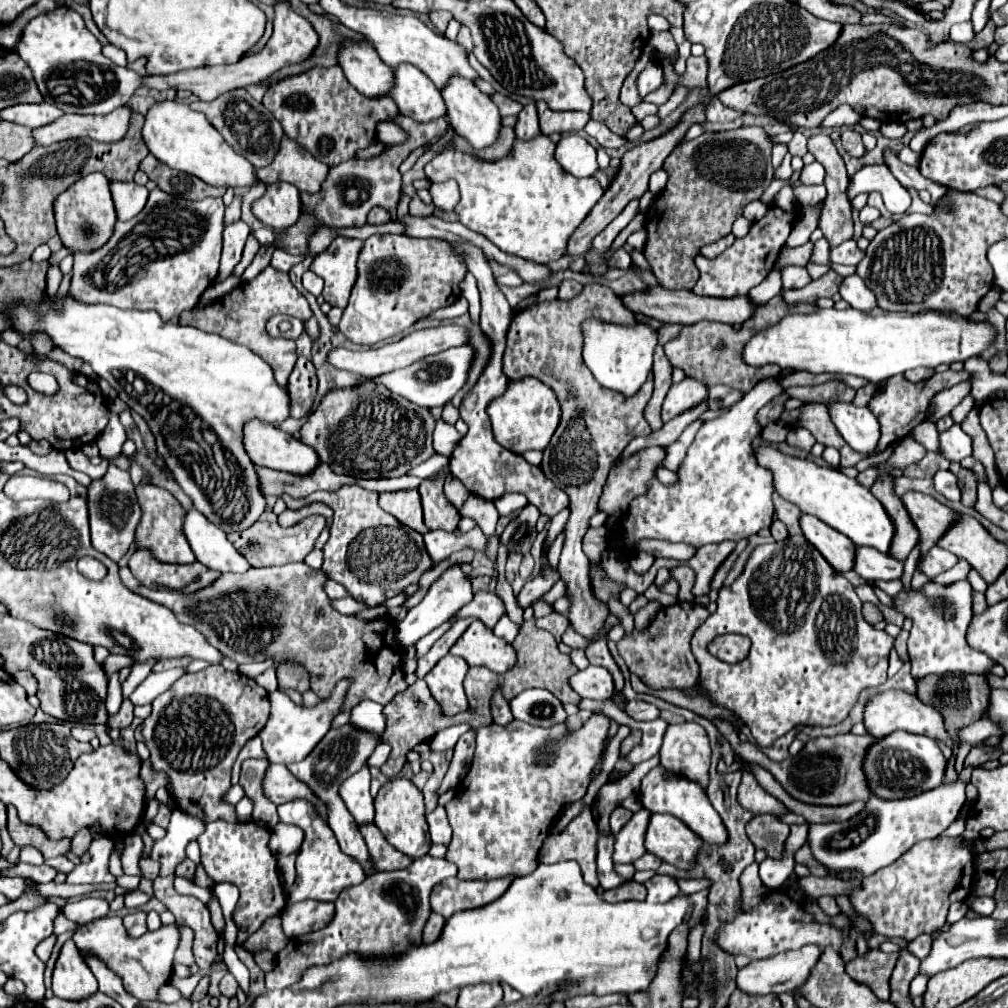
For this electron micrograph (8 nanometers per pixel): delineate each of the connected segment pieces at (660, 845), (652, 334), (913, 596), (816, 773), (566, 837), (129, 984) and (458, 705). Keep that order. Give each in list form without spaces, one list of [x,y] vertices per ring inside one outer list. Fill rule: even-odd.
[[[671,814],[649,816],[649,826],[645,834],[647,852],[677,868],[689,870],[695,862],[699,846],[701,838],[691,832],[687,824],[679,822],[679,818],[673,818]]]
[[[587,318],[581,324],[581,334],[583,334],[583,360],[597,378],[597,382],[609,390],[623,394],[625,398],[635,396],[651,374],[653,350],[657,346],[657,332],[641,322],[637,322],[635,326],[625,326],[605,322],[599,318]]]
[[[959,580],[951,586],[939,586],[935,582],[927,582],[927,586],[923,586],[921,592],[899,592],[897,600],[895,600],[895,608],[899,612],[903,612],[907,618],[913,620],[913,628],[909,634],[909,658],[911,658],[911,676],[915,682],[919,682],[921,678],[925,678],[927,674],[945,674],[945,672],[973,672],[973,674],[985,674],[995,662],[991,662],[991,658],[987,658],[987,654],[973,650],[967,640],[965,640],[965,632],[967,626],[971,622],[971,584],[969,580]]]
[[[839,734],[833,738],[813,738],[809,740],[797,756],[791,756],[783,762],[771,762],[769,758],[761,764],[769,770],[777,782],[797,800],[819,806],[843,806],[855,800],[867,800],[871,796],[867,776],[863,770],[863,758],[869,746],[875,742],[873,736],[855,736]]]
[[[585,808],[575,820],[569,822],[569,826],[559,834],[549,834],[541,846],[539,862],[553,864],[559,860],[575,860],[581,866],[583,878],[589,886],[599,890],[597,880],[597,824],[593,820],[593,814],[589,808]]]
[[[111,916],[81,926],[75,932],[73,940],[81,954],[87,954],[87,950],[91,950],[91,954],[103,958],[103,962],[107,962],[107,966],[111,966],[111,970],[115,970],[115,974],[123,978],[123,986],[129,994],[133,994],[139,1000],[155,1000],[159,988],[167,984],[171,978],[173,952],[179,946],[179,926],[169,924],[161,926],[155,932],[147,932],[141,938],[129,938],[121,918]]]
[[[443,656],[435,668],[425,676],[425,682],[431,690],[431,696],[441,706],[441,712],[447,716],[455,716],[459,712],[469,710],[469,702],[463,690],[463,680],[469,666],[459,656]]]

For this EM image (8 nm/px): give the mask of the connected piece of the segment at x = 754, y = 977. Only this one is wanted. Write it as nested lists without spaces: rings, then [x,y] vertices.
[[[805,946],[791,954],[779,954],[779,958],[767,958],[763,962],[751,962],[737,974],[737,988],[749,996],[793,992],[807,980],[811,966],[819,960],[821,950],[817,946]]]

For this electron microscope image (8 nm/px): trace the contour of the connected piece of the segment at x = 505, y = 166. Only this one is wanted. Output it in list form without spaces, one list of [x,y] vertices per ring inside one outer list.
[[[539,134],[531,140],[515,140],[511,152],[497,162],[483,162],[463,152],[445,150],[425,166],[425,172],[431,182],[457,180],[461,190],[461,200],[455,208],[455,214],[459,216],[459,222],[463,226],[467,226],[477,234],[483,234],[495,246],[499,246],[503,252],[511,256],[549,264],[553,260],[559,260],[565,254],[567,238],[575,232],[575,228],[585,220],[589,210],[603,196],[603,188],[599,186],[595,176],[587,176],[587,178],[571,176],[557,164],[553,154],[555,154],[555,144],[551,142],[551,138]]]

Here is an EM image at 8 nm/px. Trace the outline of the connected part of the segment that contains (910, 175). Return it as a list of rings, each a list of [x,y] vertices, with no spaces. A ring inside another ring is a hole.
[[[883,150],[883,160],[885,164],[889,166],[891,174],[905,186],[905,188],[915,188],[917,192],[919,190],[929,190],[931,192],[931,198],[933,202],[939,200],[943,196],[943,192],[947,192],[945,186],[939,186],[937,182],[931,182],[929,178],[923,178],[923,174],[915,168],[915,166],[907,166],[903,164],[897,154],[893,154],[893,150]]]

